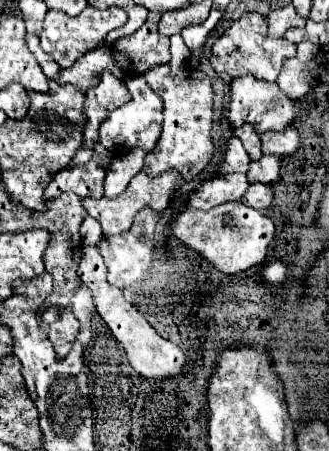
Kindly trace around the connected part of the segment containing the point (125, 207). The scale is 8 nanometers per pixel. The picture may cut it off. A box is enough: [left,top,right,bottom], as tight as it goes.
[82,171,180,237]

